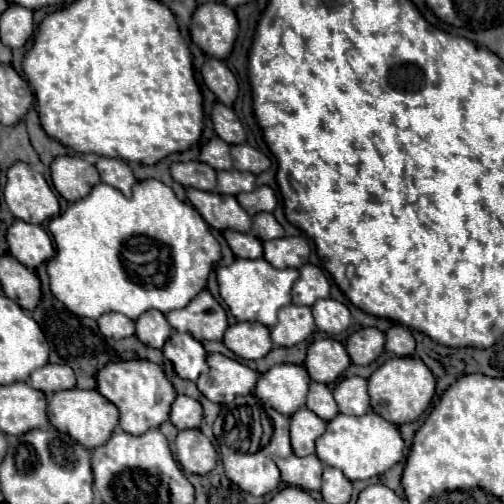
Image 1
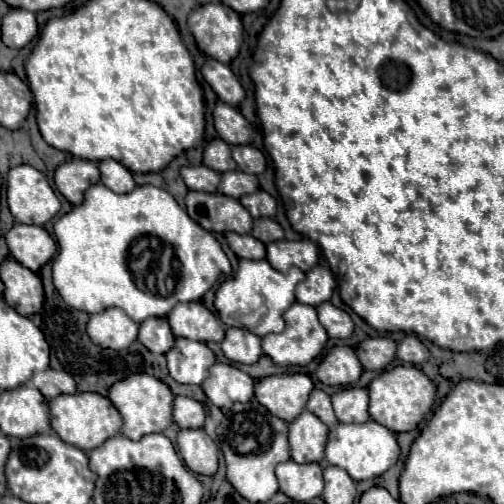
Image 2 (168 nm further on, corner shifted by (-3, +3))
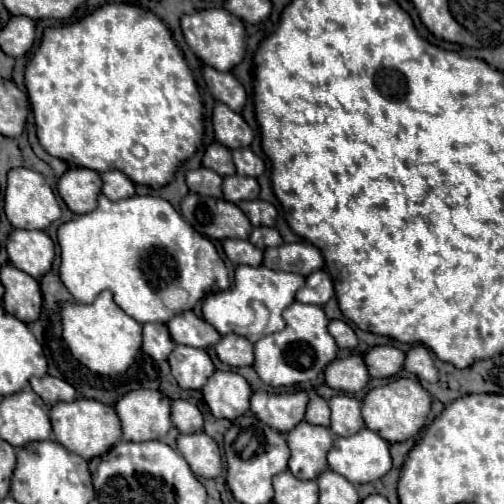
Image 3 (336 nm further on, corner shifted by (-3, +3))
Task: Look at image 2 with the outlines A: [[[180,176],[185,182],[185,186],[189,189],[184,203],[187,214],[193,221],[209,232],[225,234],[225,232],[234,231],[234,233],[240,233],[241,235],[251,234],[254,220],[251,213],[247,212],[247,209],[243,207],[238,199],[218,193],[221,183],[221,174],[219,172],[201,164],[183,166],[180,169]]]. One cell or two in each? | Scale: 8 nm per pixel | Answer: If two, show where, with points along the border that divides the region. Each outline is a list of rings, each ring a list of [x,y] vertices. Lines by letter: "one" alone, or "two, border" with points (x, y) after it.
A: two, border (189, 190), (203, 190), (217, 192)

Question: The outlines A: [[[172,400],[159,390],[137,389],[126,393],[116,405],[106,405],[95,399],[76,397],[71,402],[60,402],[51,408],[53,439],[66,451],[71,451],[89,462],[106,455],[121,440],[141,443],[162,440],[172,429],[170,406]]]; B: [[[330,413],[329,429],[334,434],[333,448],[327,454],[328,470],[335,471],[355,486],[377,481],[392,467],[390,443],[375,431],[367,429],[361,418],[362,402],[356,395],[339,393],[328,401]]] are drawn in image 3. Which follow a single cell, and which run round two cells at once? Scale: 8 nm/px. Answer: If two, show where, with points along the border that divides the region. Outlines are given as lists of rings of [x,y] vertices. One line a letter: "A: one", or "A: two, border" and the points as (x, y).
A: two, border (114, 406), (114, 411), (121, 427), (122, 439)
B: two, border (365, 427), (348, 436), (334, 436)

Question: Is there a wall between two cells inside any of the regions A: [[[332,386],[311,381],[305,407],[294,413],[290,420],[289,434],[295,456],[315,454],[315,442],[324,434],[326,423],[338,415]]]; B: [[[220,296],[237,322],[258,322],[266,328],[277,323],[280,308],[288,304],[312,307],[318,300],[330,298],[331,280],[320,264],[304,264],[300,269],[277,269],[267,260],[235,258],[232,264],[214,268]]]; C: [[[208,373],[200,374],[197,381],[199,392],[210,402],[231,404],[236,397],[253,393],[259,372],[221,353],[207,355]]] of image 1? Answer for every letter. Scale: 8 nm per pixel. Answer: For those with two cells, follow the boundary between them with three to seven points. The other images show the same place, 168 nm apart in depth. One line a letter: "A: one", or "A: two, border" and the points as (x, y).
A: two, border (304, 407), (313, 411), (326, 422)
B: two, border (299, 269), (298, 277), (292, 285), (290, 292), (291, 302)
C: one

